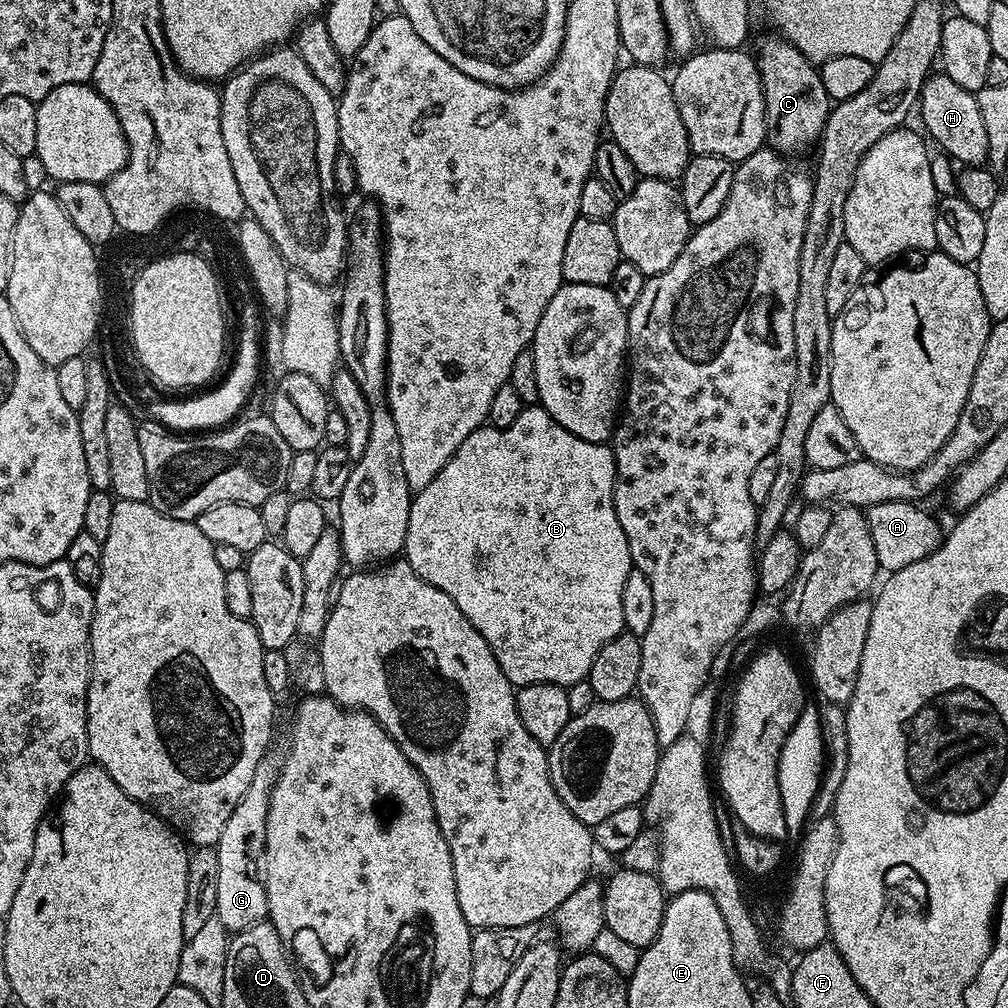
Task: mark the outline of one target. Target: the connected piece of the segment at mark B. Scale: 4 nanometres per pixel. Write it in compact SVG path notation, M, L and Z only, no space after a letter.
M525 406L522 414L511 426L494 428L485 426L474 430L458 450L434 474L434 482L426 486L421 492L415 493L410 506L410 522L404 539L403 559L407 560L411 568L423 580L430 582L430 586L438 586L442 594L449 596L466 614L466 618L486 638L494 658L498 658L498 666L502 666L502 674L517 689L531 684L557 684L560 688L568 688L588 679L590 666L594 666L594 658L598 658L598 650L606 646L614 637L625 631L622 618L622 585L634 570L630 546L626 542L626 534L622 534L622 526L618 522L618 514L614 506L612 491L616 488L616 463L614 454L608 444L586 442L570 430L566 430L544 408L539 406Z

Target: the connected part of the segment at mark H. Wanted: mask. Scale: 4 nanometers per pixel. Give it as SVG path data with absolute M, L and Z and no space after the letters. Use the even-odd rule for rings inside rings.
M943 74L929 75L920 92L918 116L920 112L920 120L925 128L923 131L930 140L932 135L931 143L936 143L943 155L960 166L980 166L988 159L986 125L982 120L982 110L979 109L976 95L975 92L962 90L962 86L954 82L954 78Z

